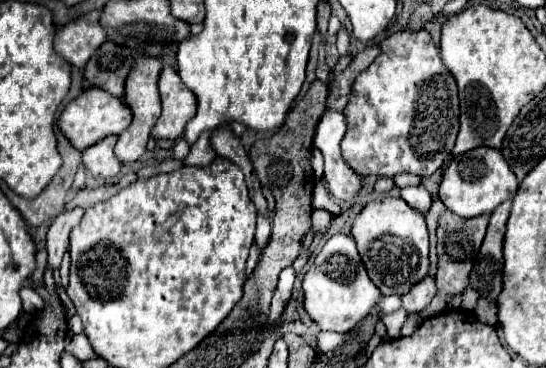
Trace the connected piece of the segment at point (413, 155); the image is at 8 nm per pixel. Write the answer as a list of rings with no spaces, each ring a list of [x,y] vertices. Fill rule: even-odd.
[[[402,30],[382,40],[380,56],[370,70],[358,74],[352,98],[344,108],[348,132],[342,140],[344,160],[362,176],[396,176],[402,172],[432,176],[450,156],[458,134],[458,88],[454,76],[442,66],[436,44],[426,30]]]

